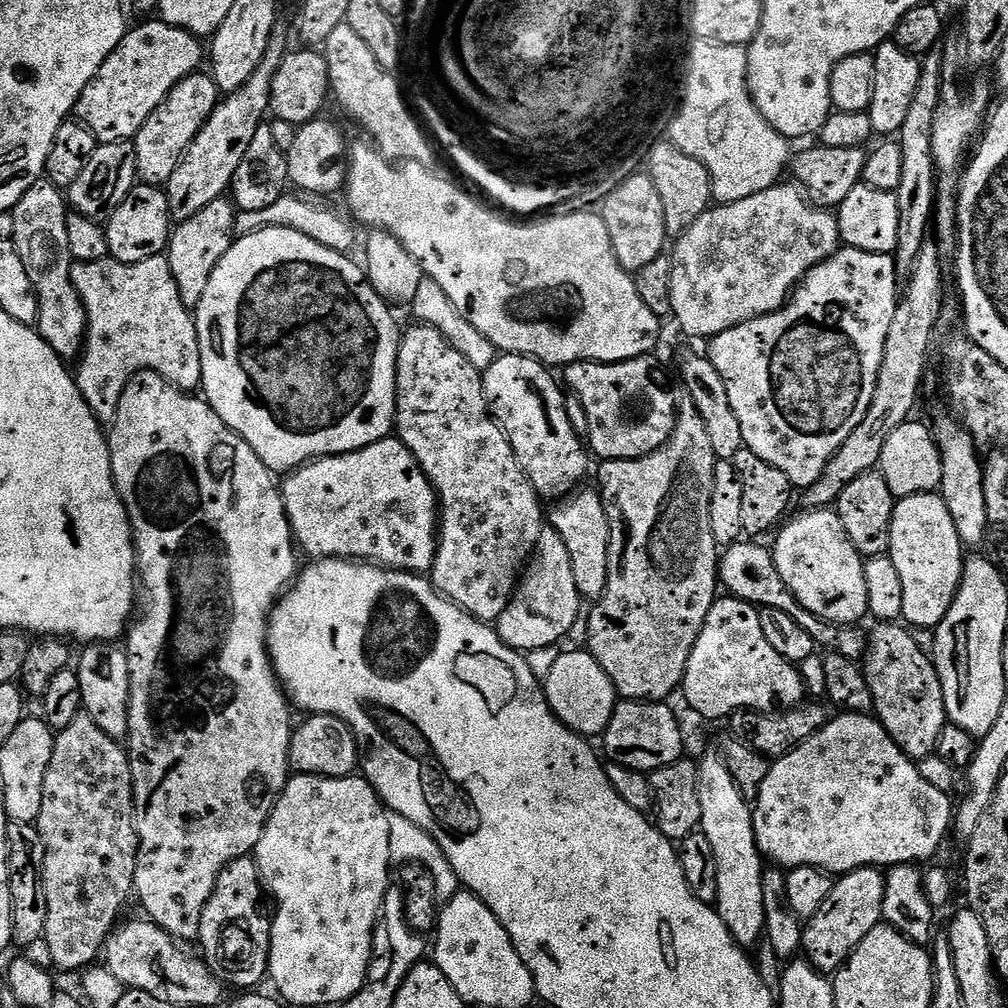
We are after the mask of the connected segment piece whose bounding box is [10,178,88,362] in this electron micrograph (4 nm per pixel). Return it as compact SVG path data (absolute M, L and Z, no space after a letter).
M42 178L37 184L30 186L30 190L26 190L26 194L22 194L22 198L10 213L10 219L12 219L10 239L15 242L18 254L22 254L22 263L26 265L26 274L30 274L30 282L34 286L38 298L40 317L36 320L35 327L43 340L65 362L75 361L79 357L84 347L84 338L88 335L88 315L82 298L72 281L74 261L70 254L70 238L66 234L66 222L69 215L70 208L66 203L65 193L54 187L47 178Z

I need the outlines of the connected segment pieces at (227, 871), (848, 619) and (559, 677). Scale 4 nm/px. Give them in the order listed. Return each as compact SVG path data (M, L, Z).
M246 855L227 864L222 870L222 874L218 874L218 882L210 894L210 902L206 902L206 906L202 910L202 922L200 923L198 944L204 947L204 952L202 951L203 959L206 961L208 967L215 972L216 977L218 977L221 982L228 986L233 984L234 987L240 988L238 990L255 989L257 987L255 984L258 983L260 979L265 979L265 977L268 976L268 955L270 954L270 942L272 941L272 916L270 915L269 909L268 912L264 909L264 896L266 900L266 889L260 882L260 871L258 870L255 859L253 859L251 855Z
M818 508L801 513L801 516L793 515L775 533L776 545L770 548L782 582L786 582L794 598L810 610L810 614L837 626L859 625L859 620L868 616L865 557L860 556L858 550L854 550L854 542L846 538L842 518L838 518L834 510Z
M580 650L565 651L554 662L550 674L542 682L544 696L552 713L564 723L585 738L603 737L606 726L610 726L610 718L618 703L618 693L614 682L610 682L610 674L598 666L598 662Z

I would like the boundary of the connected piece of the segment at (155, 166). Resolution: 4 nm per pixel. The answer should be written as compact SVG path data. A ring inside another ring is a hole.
M197 70L192 75L182 78L182 82L178 82L174 90L170 90L158 110L154 110L150 118L146 118L142 130L138 130L134 141L137 177L146 184L167 185L170 174L178 170L182 154L190 146L190 142L194 142L198 130L206 126L210 114L221 99L221 90L207 71Z

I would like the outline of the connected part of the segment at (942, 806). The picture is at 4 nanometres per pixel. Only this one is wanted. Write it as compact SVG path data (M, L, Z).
M840 712L833 715L827 724L818 730L806 742L802 742L792 752L779 757L769 767L766 782L762 782L762 790L752 804L752 821L754 822L754 838L760 847L761 856L767 858L773 865L785 870L793 868L818 868L829 874L843 874L853 872L855 868L869 866L891 866L894 864L916 864L920 860L928 860L940 848L944 835L950 832L954 824L954 800L947 792L938 790L938 786L930 786L926 778L922 778L917 761L905 754L890 738L890 734L883 728L875 715L863 712Z

